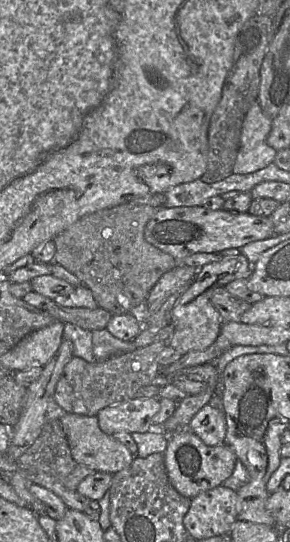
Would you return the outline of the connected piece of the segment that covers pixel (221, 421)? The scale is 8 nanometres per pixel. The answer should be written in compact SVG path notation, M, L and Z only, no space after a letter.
M214 402L208 403L192 418L188 429L207 446L223 444L226 435L226 418L223 410Z

